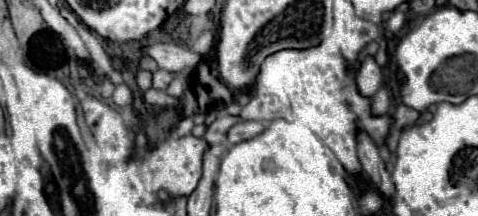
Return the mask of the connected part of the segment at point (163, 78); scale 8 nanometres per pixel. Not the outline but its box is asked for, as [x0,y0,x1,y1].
[152,70,172,90]

